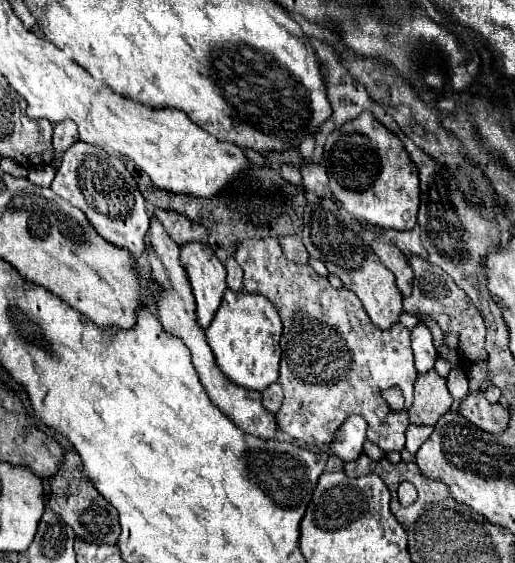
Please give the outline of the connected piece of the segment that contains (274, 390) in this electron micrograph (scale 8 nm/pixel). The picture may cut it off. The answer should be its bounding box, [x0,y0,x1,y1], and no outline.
[262,383,282,415]

